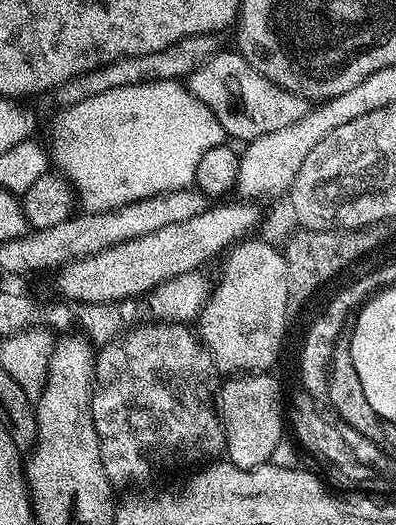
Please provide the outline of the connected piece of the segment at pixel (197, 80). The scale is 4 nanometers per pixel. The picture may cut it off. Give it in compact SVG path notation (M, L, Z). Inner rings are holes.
M221 50L210 56L206 64L199 65L188 77L187 87L199 102L203 102L203 106L211 110L211 114L215 114L215 118L219 118L219 126L223 126L226 137L233 139L234 136L240 142L291 126L291 122L299 122L299 118L306 116L311 107L310 101L283 90L259 74L236 50Z

